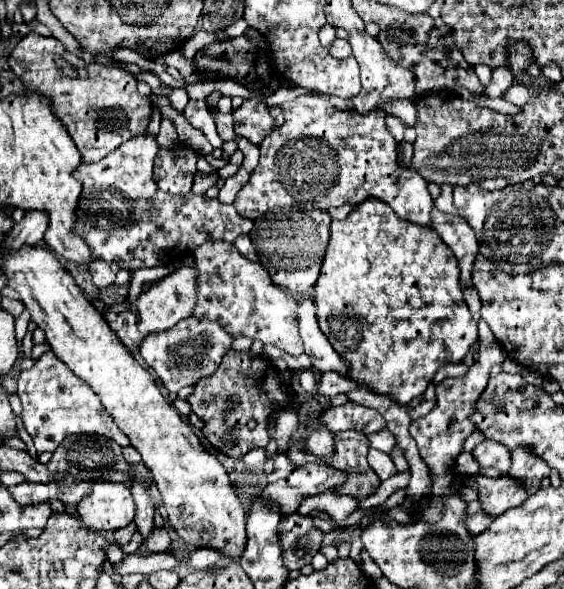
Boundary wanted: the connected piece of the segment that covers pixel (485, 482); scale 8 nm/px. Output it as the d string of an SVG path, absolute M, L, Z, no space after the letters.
M477 475L467 485L477 491L481 507L493 519L499 517L501 513L505 513L507 509L513 509L513 507L521 505L527 499L519 481L511 479L509 475L503 475L499 479Z

